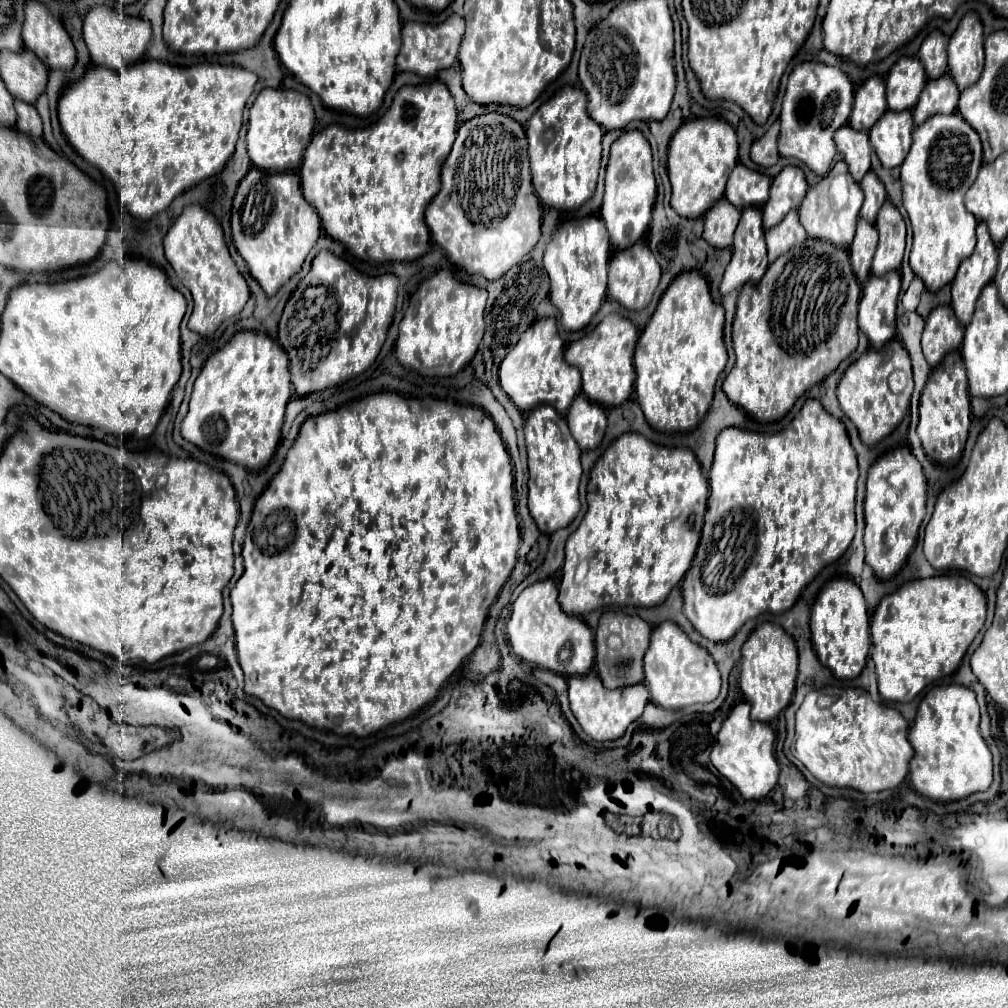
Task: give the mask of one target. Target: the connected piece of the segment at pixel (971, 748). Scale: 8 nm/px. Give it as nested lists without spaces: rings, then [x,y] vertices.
[[[961,684],[931,688],[919,704],[909,742],[915,750],[909,778],[921,796],[935,802],[953,802],[991,786],[991,750],[979,732],[979,704],[973,690]]]

